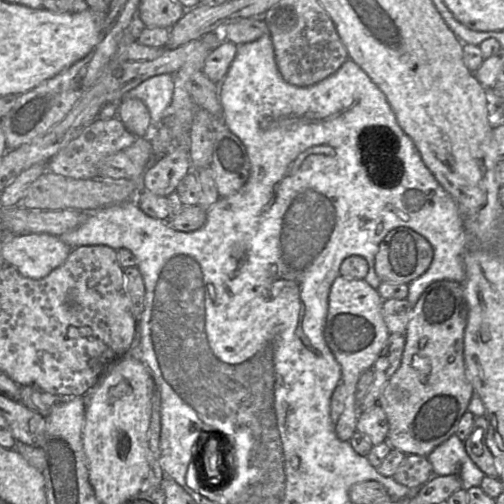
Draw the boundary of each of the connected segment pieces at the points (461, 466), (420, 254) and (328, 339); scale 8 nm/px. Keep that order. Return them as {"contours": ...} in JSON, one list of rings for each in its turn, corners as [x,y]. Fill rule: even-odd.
{"contours":[[[[456,434],[450,436],[446,441],[438,445],[427,456],[433,468],[433,476],[456,475],[462,482],[462,488],[468,490],[471,487],[479,487],[482,479],[486,476],[468,456],[464,442]]],[[[410,228],[391,230],[375,256],[375,272],[382,283],[410,284],[432,263],[434,250],[426,238]]],[[[337,277],[329,292],[324,339],[341,368],[340,381],[345,386],[344,409],[335,424],[339,440],[349,441],[356,432],[359,410],[356,406],[356,386],[361,374],[373,368],[390,333],[383,319],[383,302],[378,291],[364,279]]]]}

